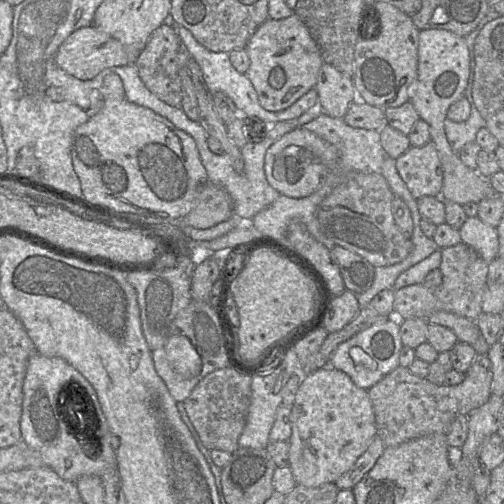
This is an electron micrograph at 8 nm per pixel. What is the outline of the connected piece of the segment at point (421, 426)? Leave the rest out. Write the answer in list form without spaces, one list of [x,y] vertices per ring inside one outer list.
[[[476,353],[476,356],[465,372],[464,380],[456,385],[436,385],[426,378],[412,374],[408,367],[398,366],[383,379],[368,389],[377,426],[377,435],[385,447],[395,446],[405,441],[422,436],[440,433],[448,434],[451,423],[459,415],[468,415],[472,410],[485,404],[491,397],[492,366],[487,353]]]

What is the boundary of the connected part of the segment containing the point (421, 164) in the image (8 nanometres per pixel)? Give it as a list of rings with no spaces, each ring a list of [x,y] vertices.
[[[432,140],[423,146],[410,146],[395,161],[399,175],[416,199],[441,196],[443,170]]]

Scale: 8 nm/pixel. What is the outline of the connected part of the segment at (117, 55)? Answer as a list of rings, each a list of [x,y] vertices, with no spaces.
[[[89,25],[77,29],[67,37],[58,48],[54,61],[65,73],[80,80],[90,80],[104,69],[134,65],[141,52],[142,49],[139,47],[128,47],[98,30],[94,25]]]

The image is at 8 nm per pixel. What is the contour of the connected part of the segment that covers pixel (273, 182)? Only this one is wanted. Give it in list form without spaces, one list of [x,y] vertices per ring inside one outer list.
[[[305,129],[293,131],[275,139],[265,154],[265,175],[269,184],[281,195],[302,198],[317,190],[322,179],[338,169],[339,150],[330,142]]]

